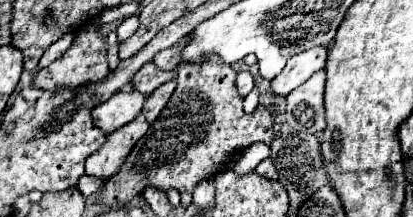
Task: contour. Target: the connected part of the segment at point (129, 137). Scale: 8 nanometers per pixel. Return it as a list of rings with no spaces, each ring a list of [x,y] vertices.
[[[140,114],[134,122],[130,122],[130,126],[122,126],[122,130],[110,134],[102,150],[98,150],[86,160],[86,174],[100,180],[112,178],[122,168],[126,156],[136,146],[136,142],[146,134],[146,130],[148,122]]]

